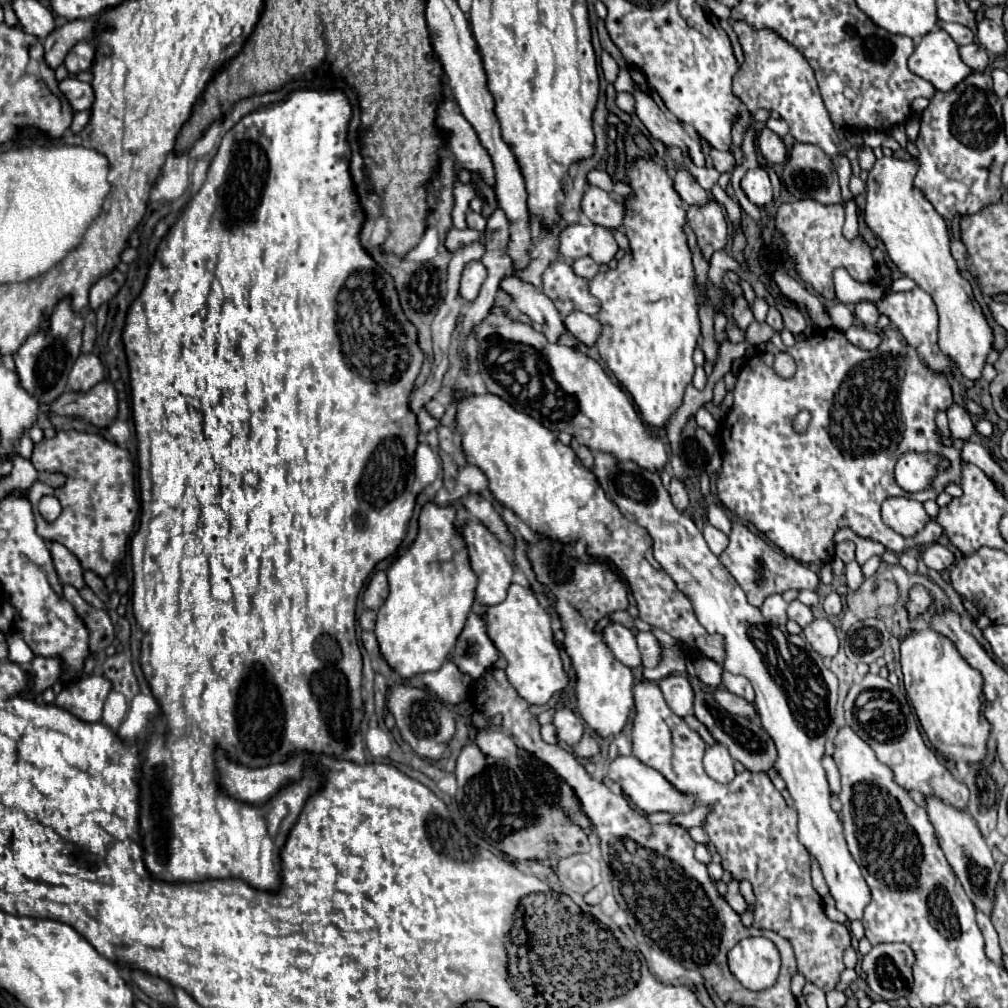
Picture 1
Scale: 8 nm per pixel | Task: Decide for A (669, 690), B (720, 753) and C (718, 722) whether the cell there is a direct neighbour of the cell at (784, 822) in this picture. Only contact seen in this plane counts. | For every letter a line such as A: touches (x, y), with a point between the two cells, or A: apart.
A: touches (667, 703)
B: touches (709, 775)
C: touches (755, 771)

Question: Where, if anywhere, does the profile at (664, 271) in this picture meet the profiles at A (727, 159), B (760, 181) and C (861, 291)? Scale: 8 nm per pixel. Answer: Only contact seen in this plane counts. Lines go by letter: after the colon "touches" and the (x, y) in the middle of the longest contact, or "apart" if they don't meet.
A: apart
B: apart
C: apart

